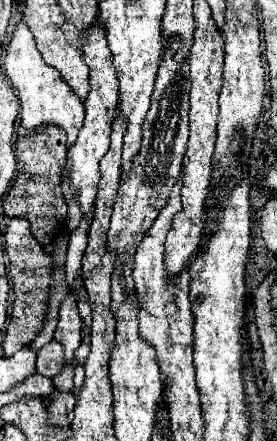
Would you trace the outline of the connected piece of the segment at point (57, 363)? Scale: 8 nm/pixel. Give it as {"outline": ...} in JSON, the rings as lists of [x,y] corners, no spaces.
{"outline":[[[53,340],[49,344],[45,344],[39,352],[37,352],[37,372],[47,376],[47,378],[55,378],[63,366],[65,366],[65,356],[63,356],[63,346]]]}

